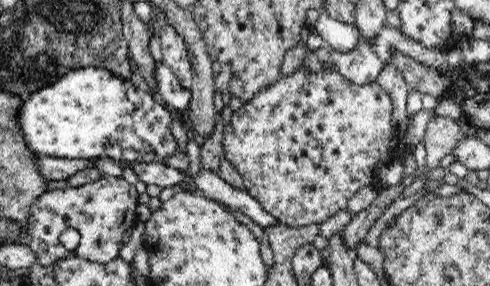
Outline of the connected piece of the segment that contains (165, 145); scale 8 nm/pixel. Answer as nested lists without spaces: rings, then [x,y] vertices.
[[[87,66],[83,70],[73,70],[69,76],[47,88],[31,92],[21,104],[17,119],[23,131],[23,139],[37,156],[71,160],[109,156],[115,161],[129,163],[163,163],[167,156],[173,156],[178,152],[179,146],[169,129],[173,122],[171,112],[161,103],[157,103],[153,95],[149,87],[147,90],[139,88],[131,79],[119,77],[103,68]]]

